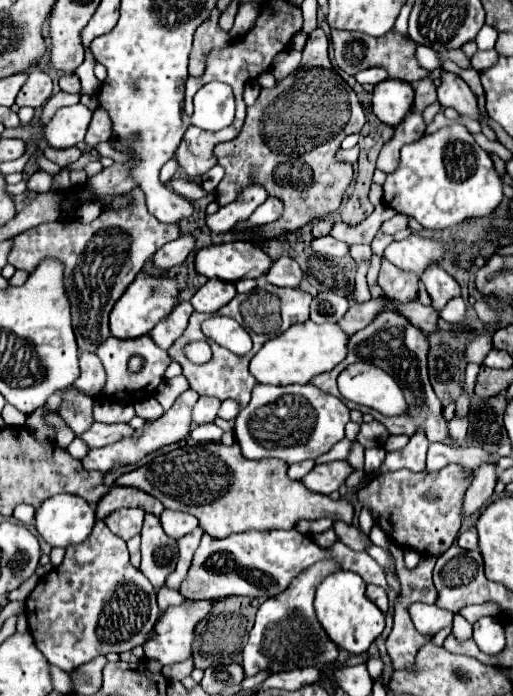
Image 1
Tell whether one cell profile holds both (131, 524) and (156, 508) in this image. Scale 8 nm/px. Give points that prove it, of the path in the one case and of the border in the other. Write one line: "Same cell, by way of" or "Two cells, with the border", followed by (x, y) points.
Two cells, with the border (103, 521), (103, 519), (106, 519), (112, 512), (115, 512), (116, 510), (122, 508), (143, 508), (145, 510), (145, 513)

